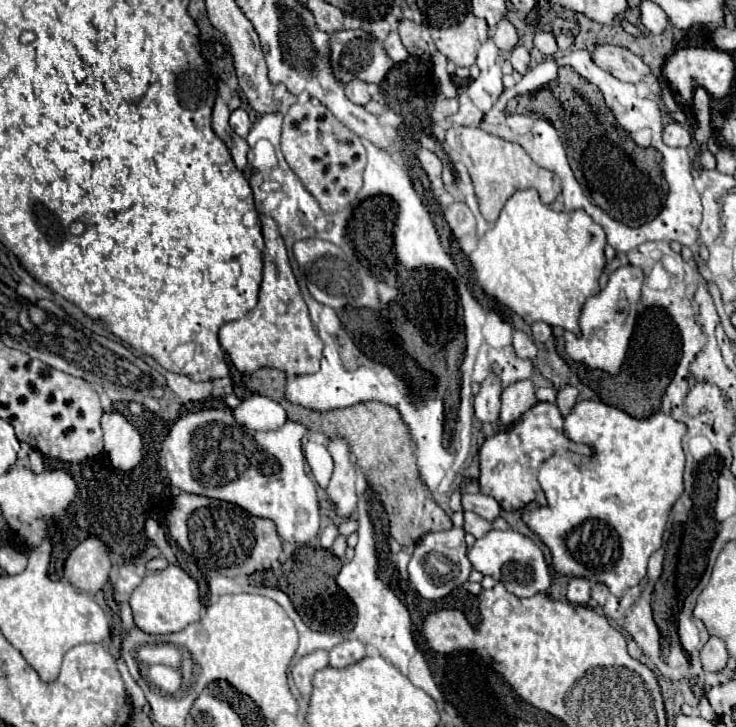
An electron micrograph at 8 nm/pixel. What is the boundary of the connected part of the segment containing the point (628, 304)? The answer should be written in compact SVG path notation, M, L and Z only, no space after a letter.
M623 266L609 276L609 284L605 290L601 290L601 294L587 298L581 312L581 320L579 320L581 336L575 336L573 332L563 330L565 350L569 358L573 358L575 362L583 362L591 368L611 372L611 374L619 372L625 360L633 326L635 326L641 284L643 284L643 272L633 266Z

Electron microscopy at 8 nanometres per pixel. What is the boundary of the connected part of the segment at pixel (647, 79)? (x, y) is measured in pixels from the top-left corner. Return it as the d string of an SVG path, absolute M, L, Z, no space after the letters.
M597 44L591 52L591 60L603 70L611 72L615 78L633 84L645 82L657 98L663 96L661 80L651 72L651 68L639 56L631 54L629 50L613 44Z

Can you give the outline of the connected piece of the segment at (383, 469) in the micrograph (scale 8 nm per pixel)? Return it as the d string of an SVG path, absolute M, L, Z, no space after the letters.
M273 368L259 370L253 376L243 376L243 382L247 384L249 390L279 402L285 408L287 418L305 424L307 430L319 430L325 436L343 436L349 440L351 454L355 456L367 482L373 486L373 490L377 492L377 496L381 498L387 510L391 536L401 546L415 546L415 542L423 538L423 534L449 530L453 526L451 518L431 498L429 488L417 470L417 456L415 456L415 444L411 432L407 430L407 426L403 426L403 418L399 410L395 410L395 406L373 400L373 402L359 402L343 410L325 410L325 412L303 410L303 406L295 406L287 402L285 398L287 374Z

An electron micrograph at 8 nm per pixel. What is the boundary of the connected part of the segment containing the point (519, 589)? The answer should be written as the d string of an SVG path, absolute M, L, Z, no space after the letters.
M489 530L475 542L473 548L469 548L467 556L475 570L479 570L481 574L489 574L497 582L505 584L509 592L521 598L547 592L547 588L553 584L541 548L529 536L523 536L517 530Z

